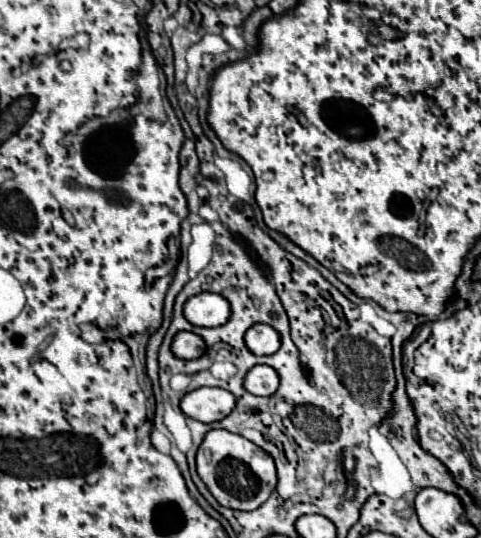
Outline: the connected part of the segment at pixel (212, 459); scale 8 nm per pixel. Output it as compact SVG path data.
M210 430L196 454L196 470L220 506L232 510L256 510L276 488L274 460L250 440L228 430Z

